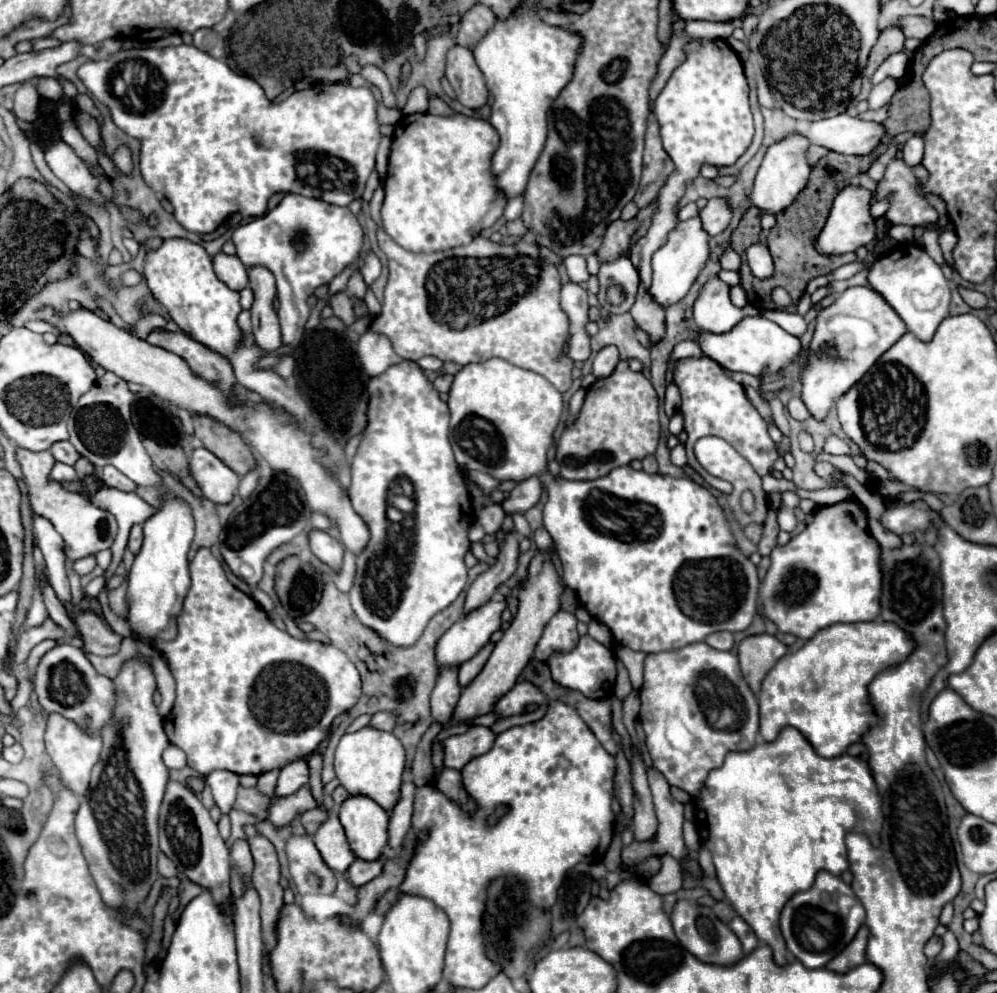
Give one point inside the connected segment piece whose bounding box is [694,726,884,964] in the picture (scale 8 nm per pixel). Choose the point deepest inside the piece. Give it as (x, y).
(773, 816)

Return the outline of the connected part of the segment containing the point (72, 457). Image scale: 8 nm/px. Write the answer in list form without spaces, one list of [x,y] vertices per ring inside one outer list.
[[[68,440],[52,444],[50,452],[52,452],[52,456],[54,456],[58,462],[64,462],[64,464],[70,464],[70,466],[74,466],[74,462],[80,458],[78,452],[74,452],[74,446],[72,446]]]

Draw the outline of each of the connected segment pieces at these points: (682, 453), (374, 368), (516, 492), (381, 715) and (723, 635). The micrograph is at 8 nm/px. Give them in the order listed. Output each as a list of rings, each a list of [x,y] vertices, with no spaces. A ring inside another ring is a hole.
[[[679,443],[670,452],[670,458],[674,465],[683,468],[687,465],[686,450],[683,444]]]
[[[366,332],[360,336],[356,344],[356,356],[368,376],[382,374],[390,364],[402,360],[394,348],[390,348],[390,340],[386,336],[378,336],[374,332]]]
[[[530,478],[530,480],[524,480],[524,482],[516,484],[516,488],[510,492],[510,498],[506,498],[502,502],[504,512],[506,514],[512,514],[512,512],[522,512],[524,514],[526,510],[530,510],[532,506],[538,504],[542,489],[543,486],[538,478]]]
[[[378,712],[378,714],[372,716],[372,720],[368,722],[368,726],[374,728],[374,730],[392,732],[392,728],[394,728],[394,720],[396,720],[394,712]]]
[[[712,632],[704,638],[704,642],[716,650],[730,650],[734,644],[734,638],[732,638],[732,632]]]

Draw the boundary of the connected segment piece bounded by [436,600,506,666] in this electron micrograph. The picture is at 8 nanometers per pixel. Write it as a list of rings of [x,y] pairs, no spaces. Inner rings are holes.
[[[488,600],[480,608],[462,616],[436,646],[436,658],[440,666],[460,666],[470,660],[488,640],[500,630],[500,614],[506,608],[506,600]]]

